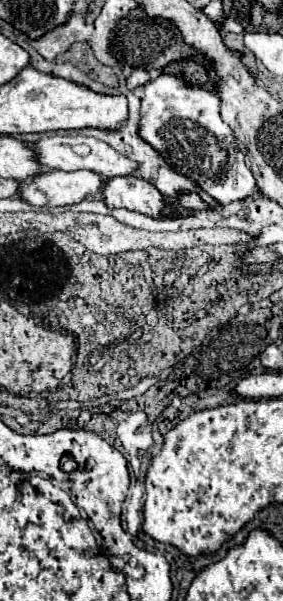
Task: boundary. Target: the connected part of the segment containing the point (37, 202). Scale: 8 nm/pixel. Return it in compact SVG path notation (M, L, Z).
M49 170L19 184L19 192L33 206L71 206L105 188L105 178L97 172Z

